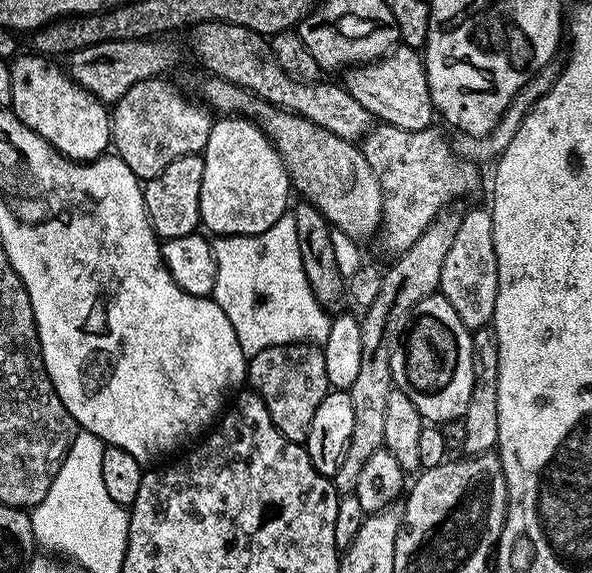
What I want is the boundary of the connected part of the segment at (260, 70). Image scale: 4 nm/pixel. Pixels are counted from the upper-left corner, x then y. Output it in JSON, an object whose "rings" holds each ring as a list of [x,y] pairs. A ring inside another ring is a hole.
{"rings":[[[205,22],[192,29],[193,48],[205,63],[205,72],[214,76],[222,76],[224,80],[232,80],[241,88],[257,93],[268,104],[276,108],[285,108],[289,112],[299,114],[315,126],[323,126],[323,130],[331,130],[331,134],[339,134],[339,138],[360,141],[370,135],[375,124],[375,117],[349,92],[349,89],[337,84],[317,84],[300,78],[294,79],[279,62],[273,53],[272,43],[264,35],[255,30],[225,22]]]}

